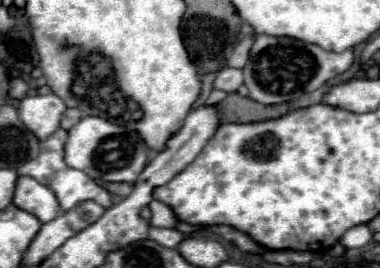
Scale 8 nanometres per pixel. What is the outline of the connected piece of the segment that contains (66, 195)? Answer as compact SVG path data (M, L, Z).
M60 128L60 130L54 132L50 138L46 138L44 142L40 142L40 144L42 144L40 156L34 158L34 160L30 160L30 164L24 164L22 168L18 168L18 174L20 174L20 176L32 176L32 178L36 178L38 182L44 182L44 184L56 194L56 198L58 198L62 210L70 210L72 206L76 206L78 202L84 202L84 200L88 200L88 198L94 200L94 202L98 202L98 204L102 204L104 208L110 208L110 206L112 206L112 194L110 194L110 192L106 192L104 188L100 188L100 186L98 186L90 176L86 176L84 172L66 166L66 162L64 162L64 142L66 142L66 134L68 134L68 132Z

